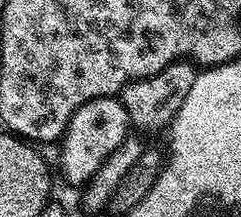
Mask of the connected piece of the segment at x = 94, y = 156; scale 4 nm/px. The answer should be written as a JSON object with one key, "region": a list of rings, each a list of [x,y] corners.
{"region":[[[115,96],[95,97],[74,111],[68,120],[60,149],[60,173],[72,185],[83,187],[107,156],[130,135],[126,107]]]}

